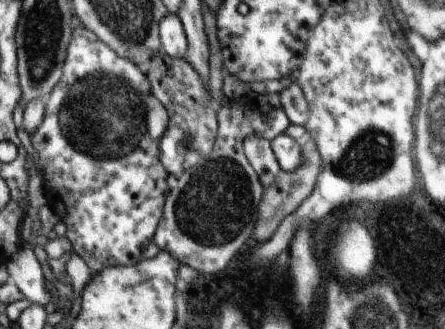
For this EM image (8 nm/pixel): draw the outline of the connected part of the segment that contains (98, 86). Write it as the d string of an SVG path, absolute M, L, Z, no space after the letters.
M76 27L74 38L68 47L66 66L62 75L62 81L54 87L50 97L45 101L45 117L37 131L31 135L31 143L38 153L39 161L45 180L45 192L47 204L66 225L66 237L71 243L72 251L76 252L92 272L92 275L105 270L109 266L132 266L143 259L143 249L154 241L155 230L161 223L163 205L163 193L169 191L165 179L165 168L157 157L157 141L163 130L167 127L168 113L163 104L155 97L152 83L144 68L138 66L125 56L119 55L110 45L99 39L98 35L89 28Z

